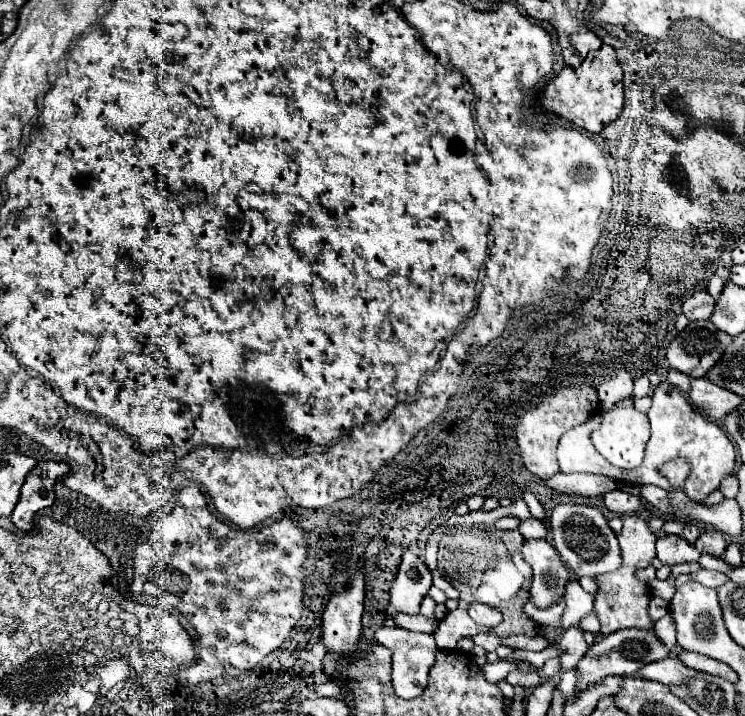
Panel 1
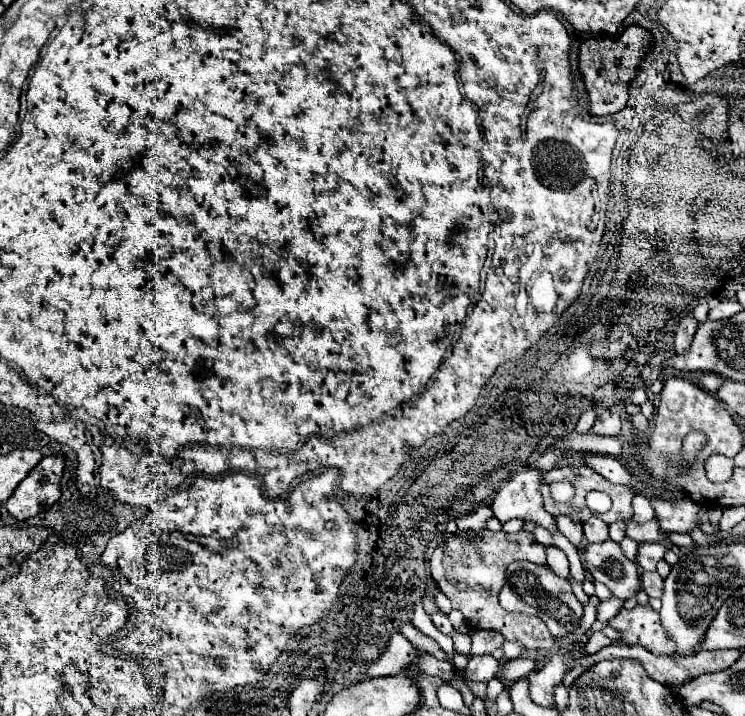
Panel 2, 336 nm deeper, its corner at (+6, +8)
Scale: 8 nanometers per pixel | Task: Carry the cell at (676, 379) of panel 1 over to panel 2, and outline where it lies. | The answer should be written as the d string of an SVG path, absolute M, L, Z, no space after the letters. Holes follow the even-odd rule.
M703 374L701 378L699 378L699 384L701 384L701 388L703 390L707 390L707 392L711 392L711 394L715 394L717 392L717 388L721 386L721 378L717 376L717 374Z

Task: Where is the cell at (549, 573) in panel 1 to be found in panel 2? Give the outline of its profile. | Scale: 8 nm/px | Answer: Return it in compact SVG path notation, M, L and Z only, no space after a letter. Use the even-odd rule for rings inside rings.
M513 562L507 568L507 580L499 594L499 602L509 612L521 612L539 616L553 636L565 636L581 620L583 606L575 598L571 590L571 582L565 578L559 578L547 564L533 564L533 562Z

